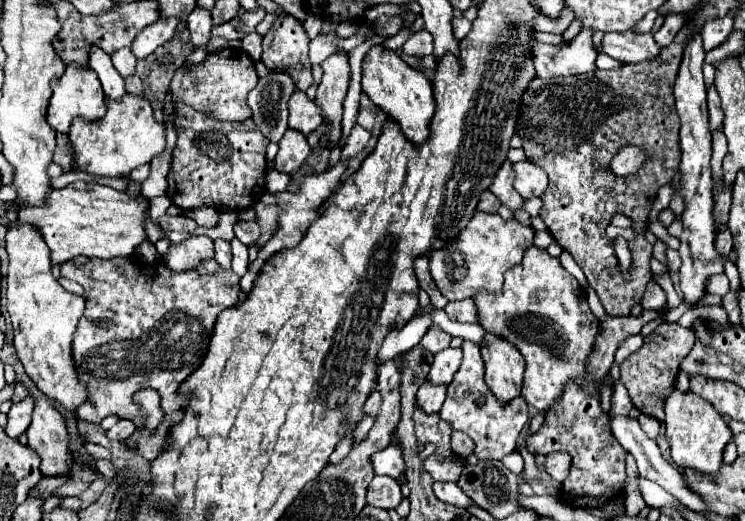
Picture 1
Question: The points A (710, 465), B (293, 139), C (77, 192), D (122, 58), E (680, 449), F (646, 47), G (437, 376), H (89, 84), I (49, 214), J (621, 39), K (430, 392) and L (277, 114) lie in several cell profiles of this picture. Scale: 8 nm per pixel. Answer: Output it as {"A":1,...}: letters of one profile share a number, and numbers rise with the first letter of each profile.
{"A":1,"B":2,"C":3,"D":4,"E":1,"F":5,"G":6,"H":7,"I":3,"J":5,"K":8,"L":9}

